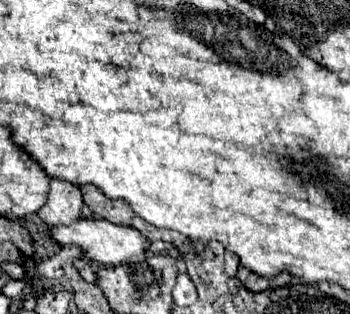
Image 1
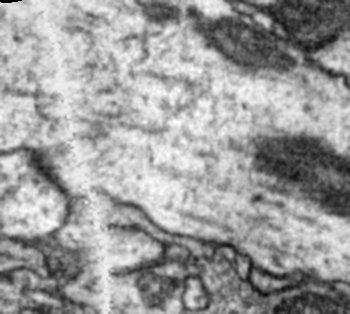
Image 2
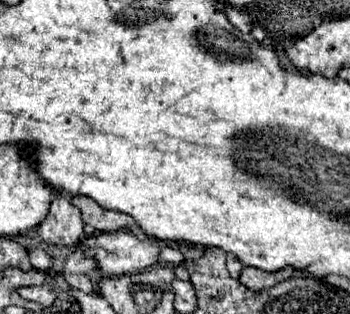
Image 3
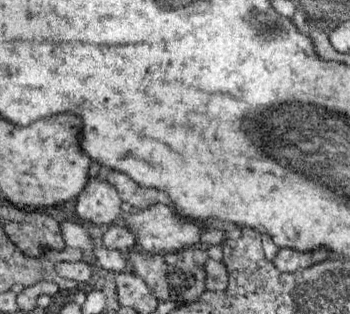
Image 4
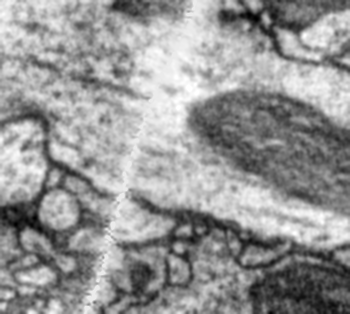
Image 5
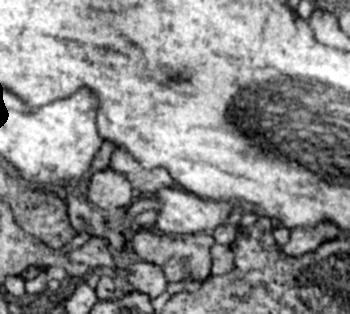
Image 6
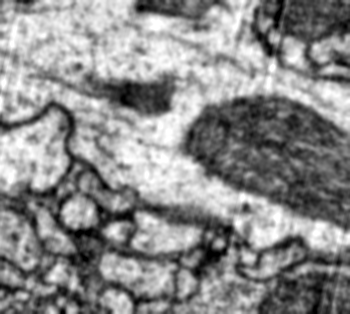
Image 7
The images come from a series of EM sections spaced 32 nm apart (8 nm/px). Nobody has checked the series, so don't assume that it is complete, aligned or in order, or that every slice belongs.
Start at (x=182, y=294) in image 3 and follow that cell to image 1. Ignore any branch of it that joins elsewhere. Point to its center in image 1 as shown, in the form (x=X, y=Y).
(x=184, y=294)

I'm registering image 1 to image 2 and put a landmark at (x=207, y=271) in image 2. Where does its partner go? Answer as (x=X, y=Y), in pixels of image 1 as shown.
(x=195, y=267)

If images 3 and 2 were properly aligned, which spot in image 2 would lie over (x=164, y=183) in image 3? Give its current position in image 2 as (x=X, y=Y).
(x=179, y=179)

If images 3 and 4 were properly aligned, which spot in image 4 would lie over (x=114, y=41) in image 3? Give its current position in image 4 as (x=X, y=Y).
(x=155, y=20)

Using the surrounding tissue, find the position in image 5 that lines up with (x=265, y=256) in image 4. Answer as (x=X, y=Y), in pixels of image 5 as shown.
(x=230, y=252)

